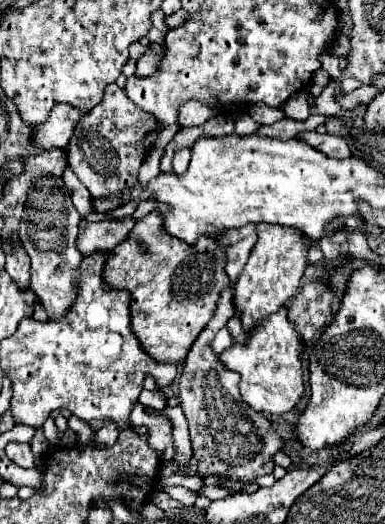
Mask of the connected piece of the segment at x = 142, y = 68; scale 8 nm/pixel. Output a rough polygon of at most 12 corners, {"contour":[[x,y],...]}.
{"contour":[[152,49],[138,61],[136,77],[156,73],[162,57]]}

